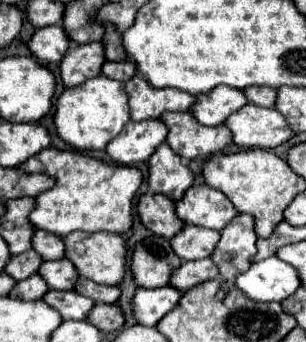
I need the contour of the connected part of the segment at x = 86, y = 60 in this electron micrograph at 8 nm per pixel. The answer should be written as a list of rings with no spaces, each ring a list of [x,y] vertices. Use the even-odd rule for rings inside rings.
[[[101,42],[83,44],[83,46],[71,44],[67,54],[63,56],[63,60],[59,62],[61,80],[69,88],[77,86],[89,78],[99,76],[103,62],[105,62],[105,56],[103,56]]]

